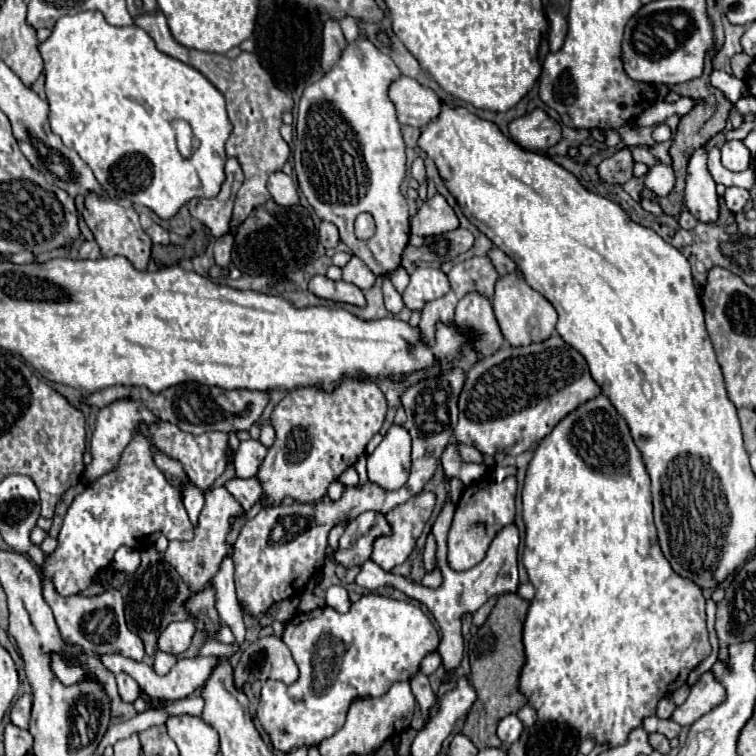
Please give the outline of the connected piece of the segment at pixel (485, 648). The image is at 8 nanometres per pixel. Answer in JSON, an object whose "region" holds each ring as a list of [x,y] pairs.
{"region":[[[502,594],[498,596],[496,606],[492,608],[488,620],[470,640],[470,666],[472,666],[472,686],[476,690],[476,702],[466,718],[464,732],[476,744],[478,750],[484,748],[500,748],[500,740],[496,740],[496,720],[508,714],[516,714],[522,706],[526,706],[524,696],[518,692],[518,674],[524,664],[524,646],[522,646],[522,624],[528,612],[528,600],[518,594]]]}

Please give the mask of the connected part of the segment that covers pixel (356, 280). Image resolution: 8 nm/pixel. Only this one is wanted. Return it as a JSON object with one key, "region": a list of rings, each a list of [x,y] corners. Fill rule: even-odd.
{"region":[[[352,256],[350,262],[342,268],[342,280],[358,286],[360,290],[366,290],[366,288],[370,288],[374,284],[376,276],[368,270],[368,266],[360,258]]]}

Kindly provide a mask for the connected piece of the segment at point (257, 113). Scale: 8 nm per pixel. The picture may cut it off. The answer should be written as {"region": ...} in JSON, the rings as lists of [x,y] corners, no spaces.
{"region":[[[158,12],[154,16],[140,16],[136,20],[136,24],[148,32],[148,36],[154,40],[154,44],[160,52],[198,68],[226,98],[226,110],[228,110],[230,122],[234,126],[230,138],[226,142],[226,156],[236,158],[246,176],[244,184],[240,186],[240,190],[236,194],[234,214],[232,214],[232,222],[230,222],[230,230],[232,230],[232,228],[240,226],[256,206],[264,204],[270,198],[270,194],[266,190],[268,176],[274,172],[280,172],[282,166],[286,164],[286,160],[290,158],[290,148],[280,136],[280,126],[282,126],[282,114],[288,112],[290,108],[294,108],[294,100],[290,94],[276,88],[276,84],[272,82],[272,76],[268,74],[268,70],[262,68],[262,64],[258,62],[258,56],[254,52],[242,52],[234,60],[230,60],[224,54],[192,52],[190,48],[184,48],[182,44],[178,44],[172,38],[162,12]]]}

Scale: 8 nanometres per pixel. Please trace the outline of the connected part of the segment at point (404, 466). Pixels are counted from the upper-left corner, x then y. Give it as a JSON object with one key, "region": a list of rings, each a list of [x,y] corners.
{"region":[[[392,426],[380,446],[368,456],[368,478],[382,490],[392,492],[406,484],[410,472],[412,440],[402,426]]]}

